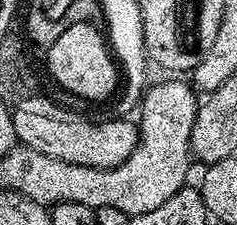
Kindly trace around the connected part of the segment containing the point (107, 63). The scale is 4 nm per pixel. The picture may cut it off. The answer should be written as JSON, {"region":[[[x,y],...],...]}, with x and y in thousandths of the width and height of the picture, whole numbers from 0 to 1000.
{"region":[[[363,102],[291,116],[224,196],[194,218],[198,302],[215,338],[283,409],[338,427],[350,444],[435,444],[506,369],[494,267],[443,173],[439,147],[405,111]]]}

